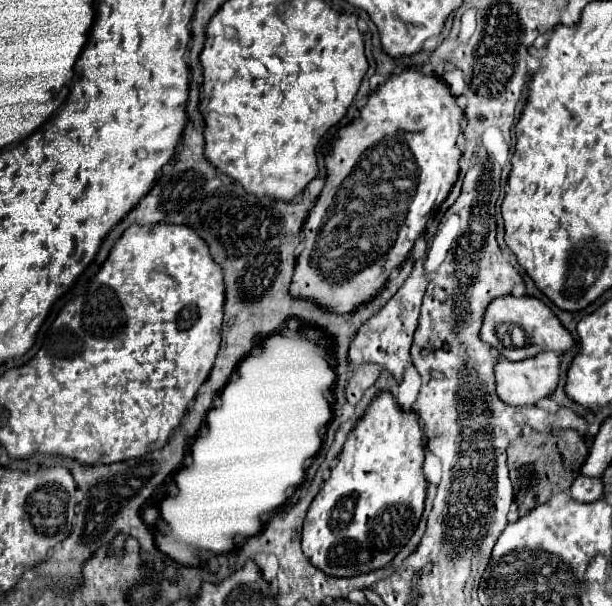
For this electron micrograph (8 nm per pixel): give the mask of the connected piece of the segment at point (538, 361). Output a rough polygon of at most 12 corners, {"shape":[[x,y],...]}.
{"shape":[[559,356],[499,358],[497,396],[535,406],[559,382]]}

